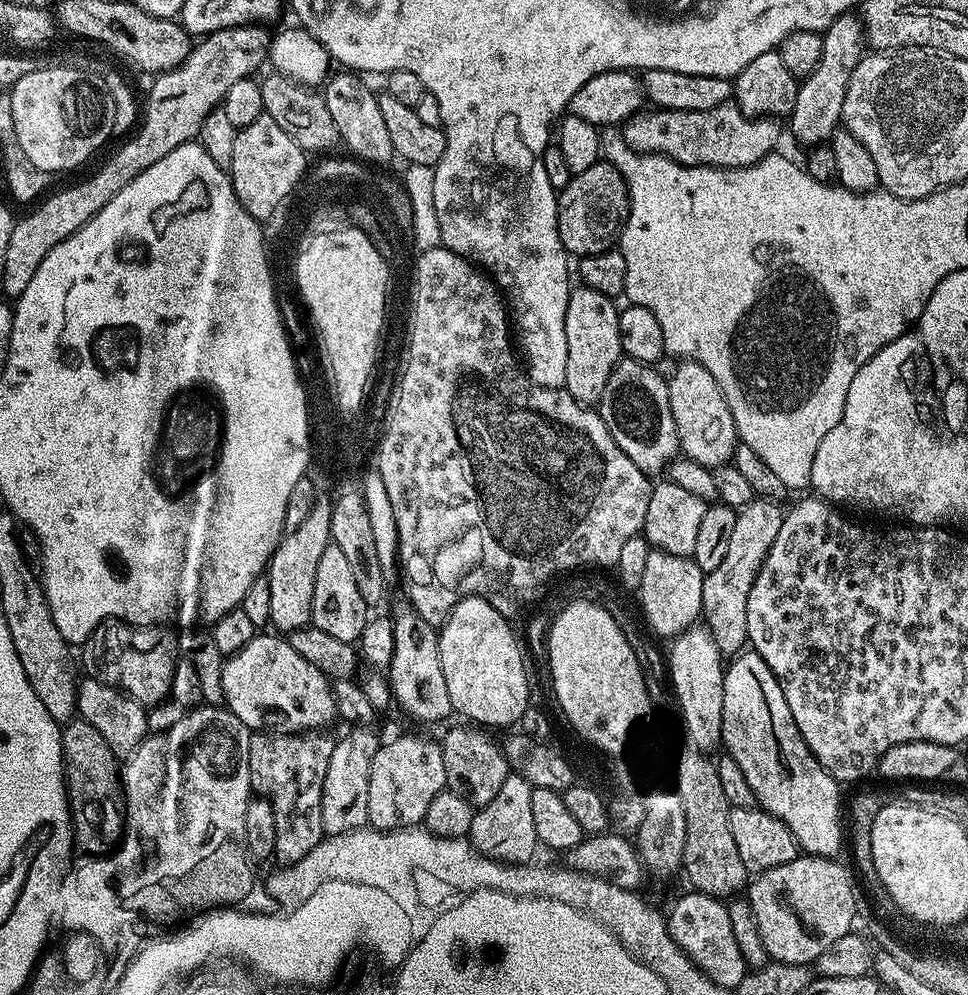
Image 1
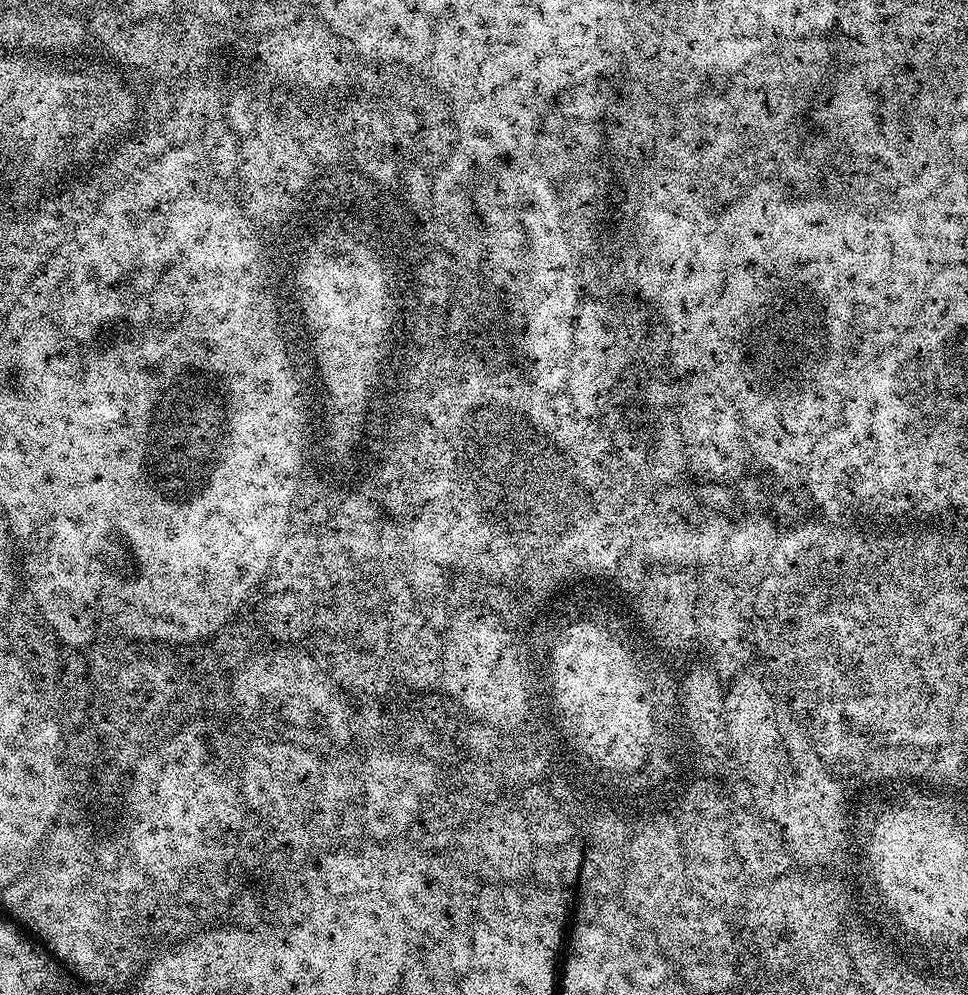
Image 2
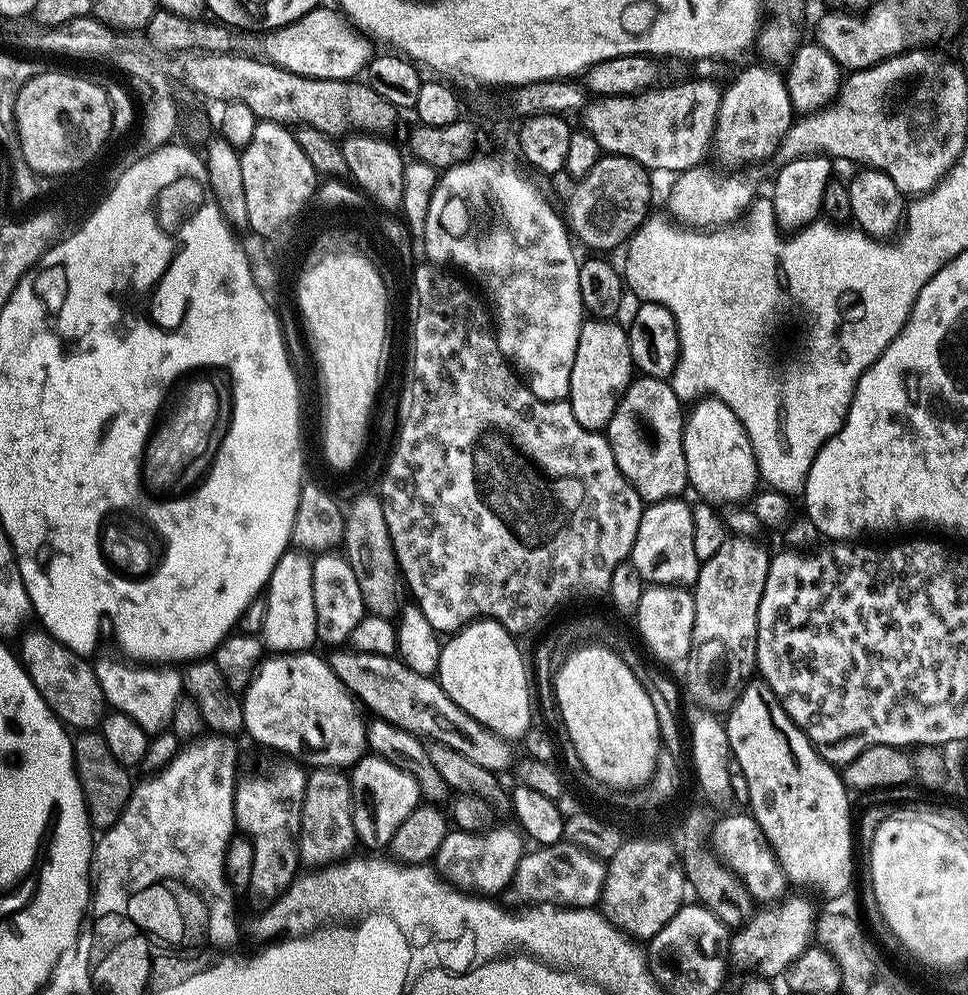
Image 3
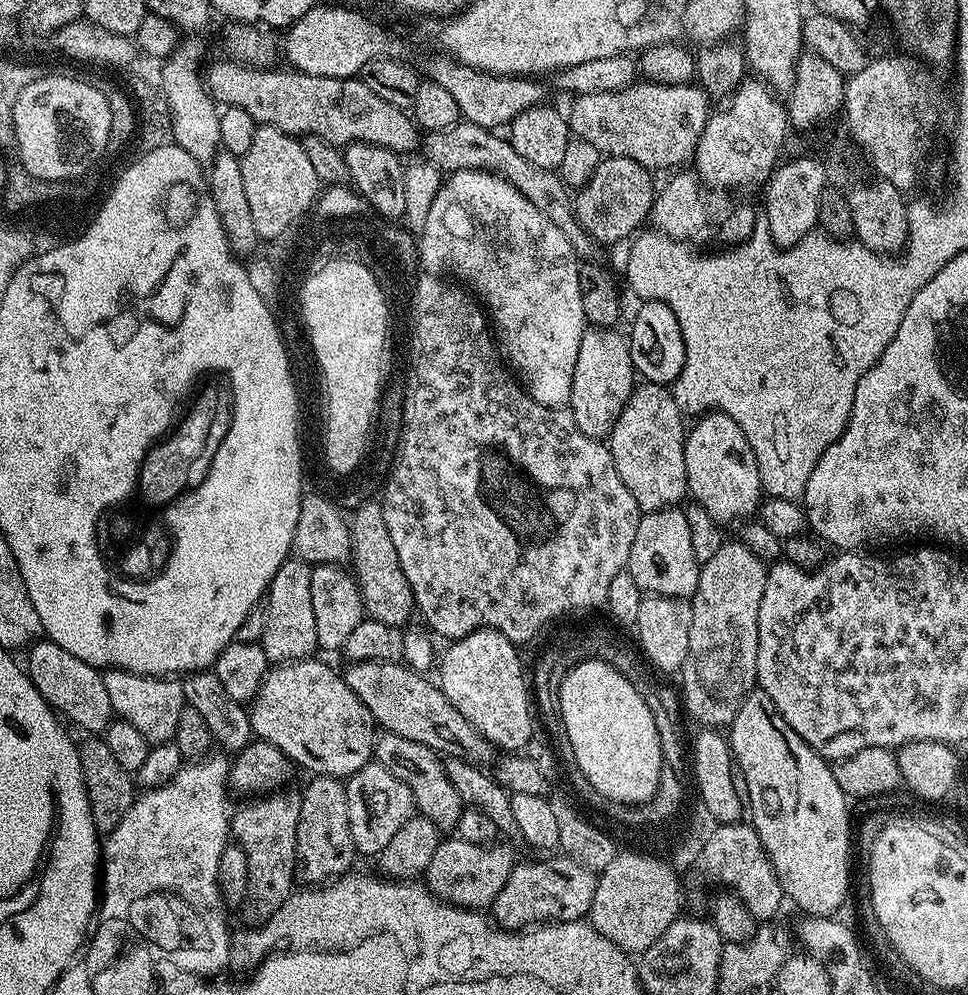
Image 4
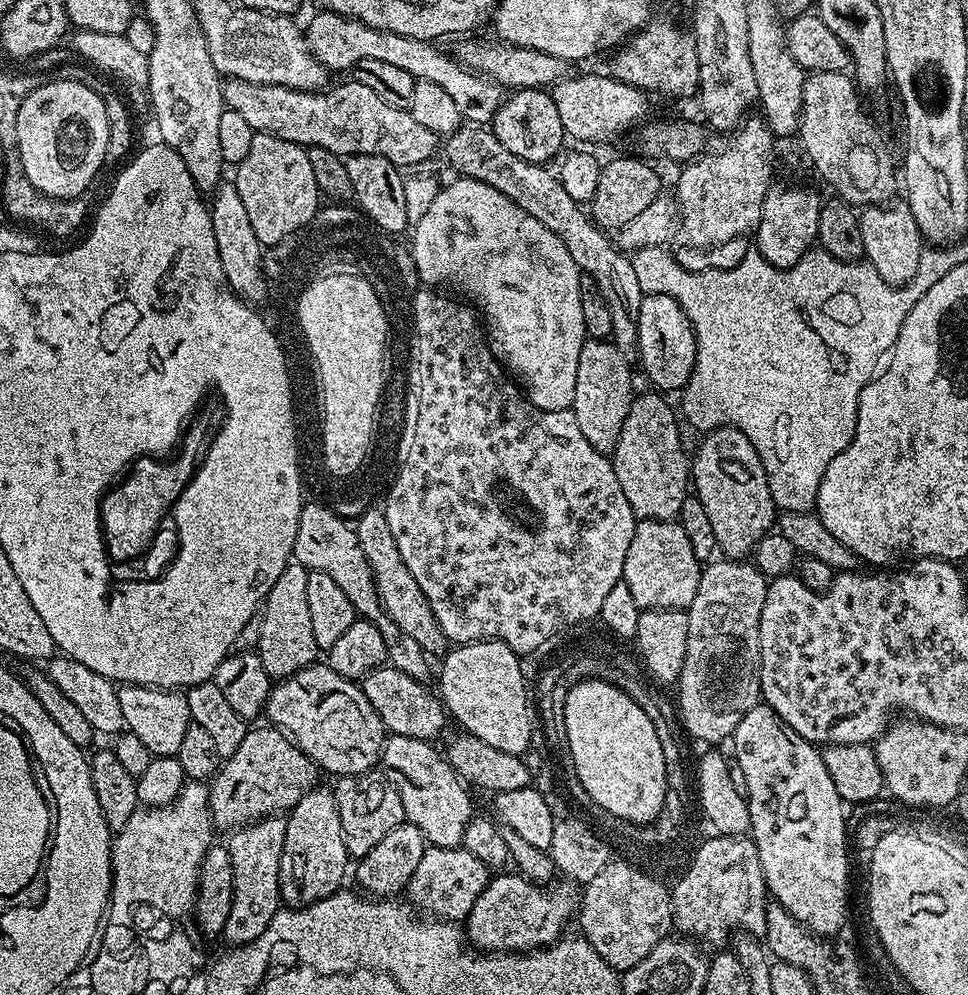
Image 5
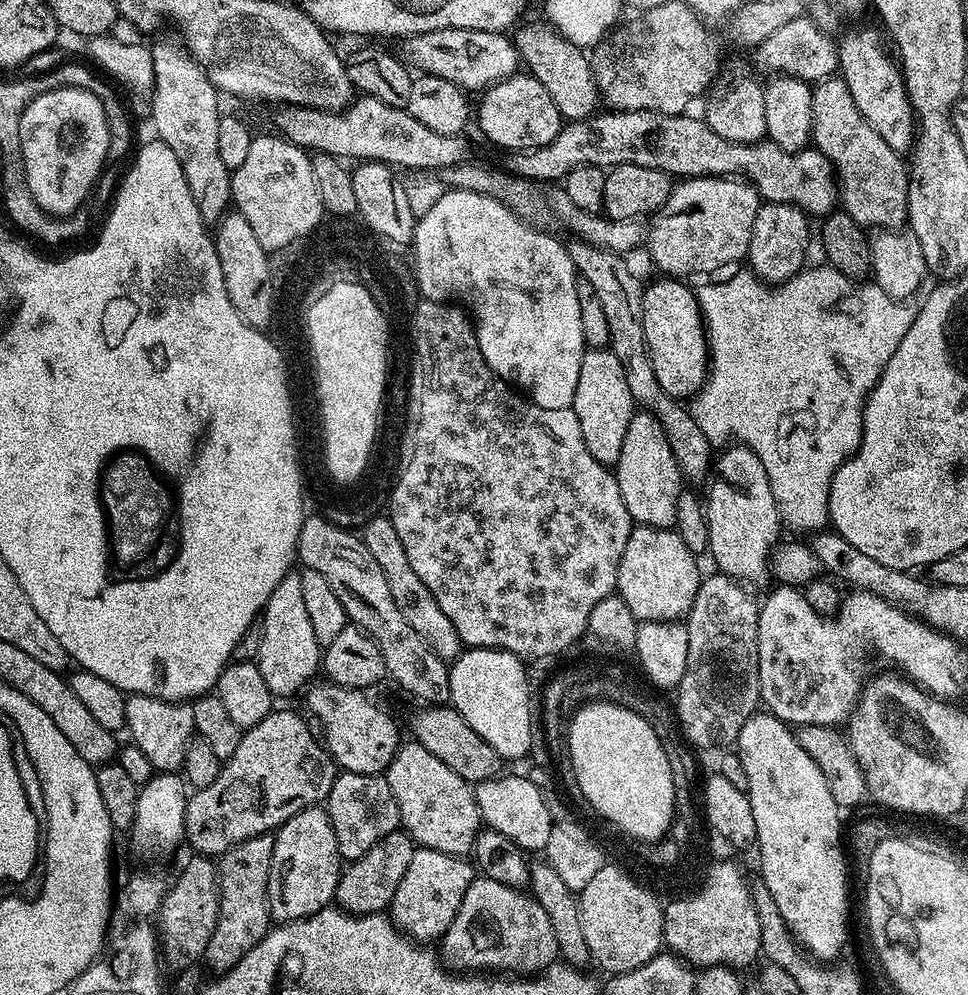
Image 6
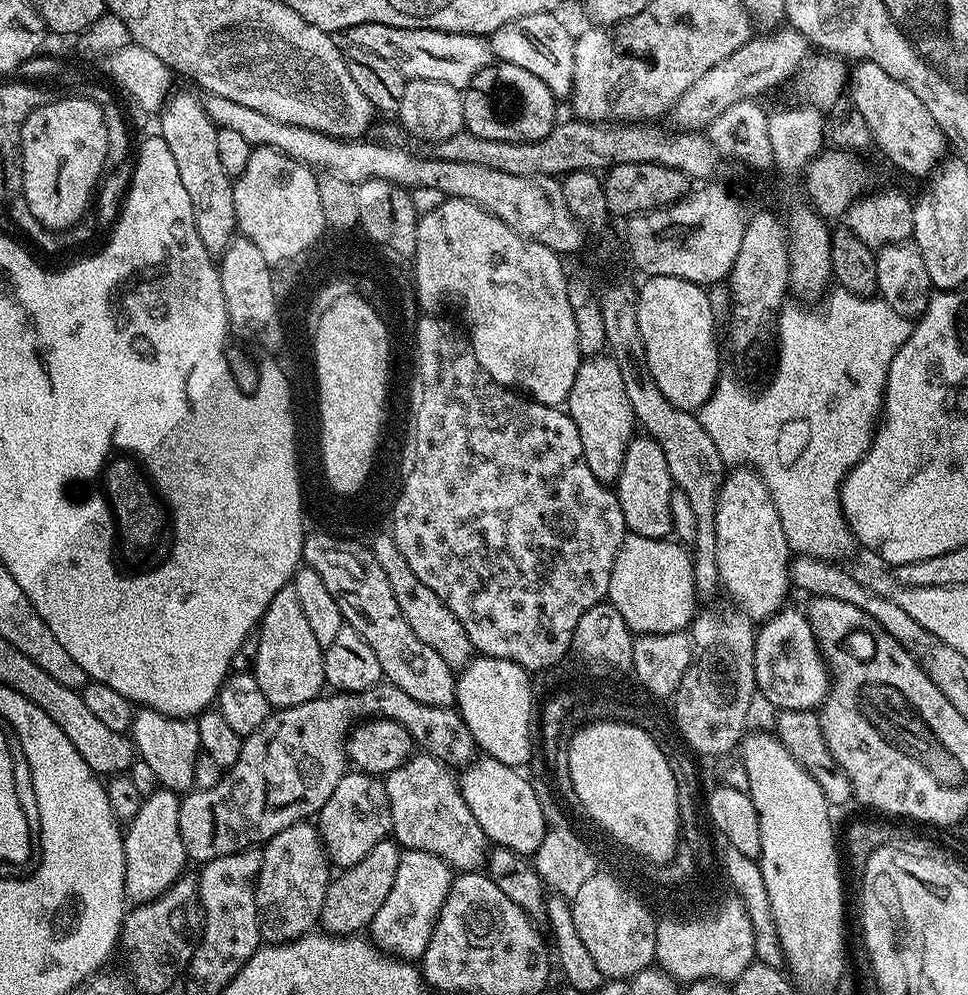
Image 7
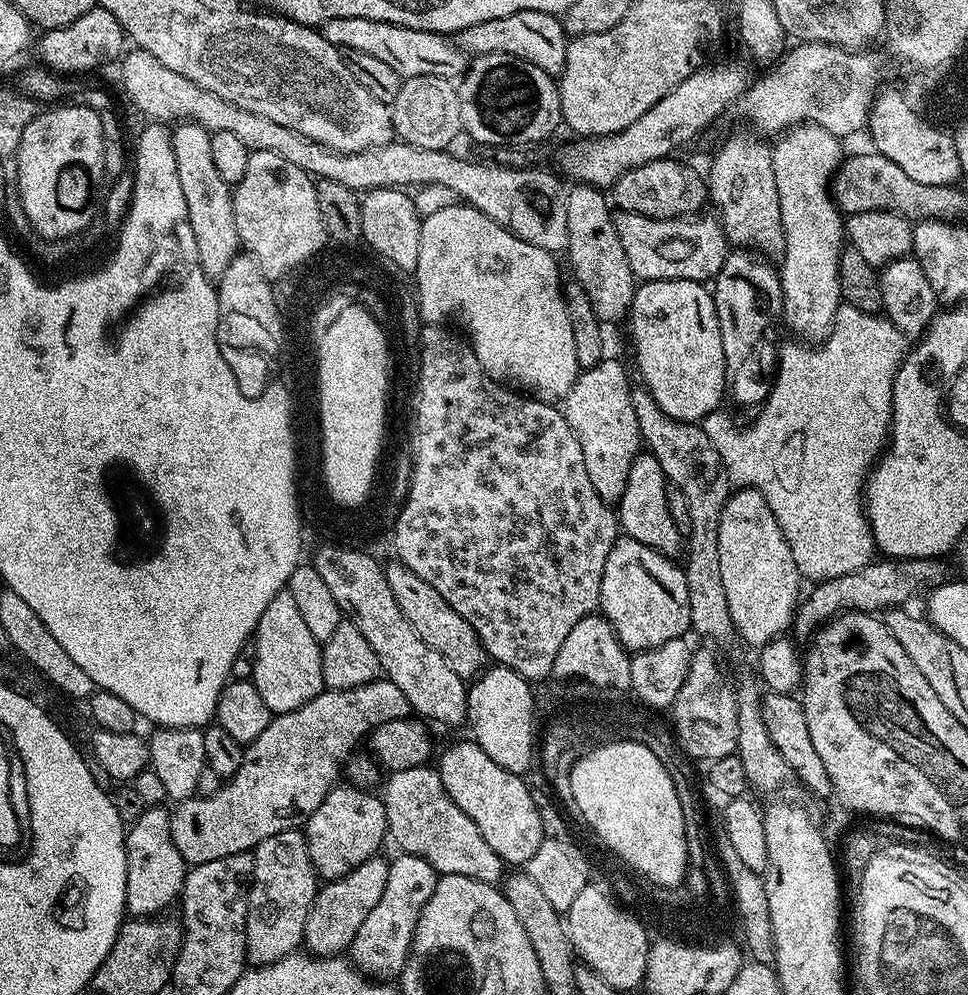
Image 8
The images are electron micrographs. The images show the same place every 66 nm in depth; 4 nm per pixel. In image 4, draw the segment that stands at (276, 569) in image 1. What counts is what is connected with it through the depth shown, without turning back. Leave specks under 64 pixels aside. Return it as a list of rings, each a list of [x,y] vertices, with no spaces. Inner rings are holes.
[[[289,558],[274,574],[266,593],[268,617],[262,643],[266,658],[273,665],[307,660],[317,651],[314,634],[314,609],[310,603],[310,574],[312,568],[299,558]]]

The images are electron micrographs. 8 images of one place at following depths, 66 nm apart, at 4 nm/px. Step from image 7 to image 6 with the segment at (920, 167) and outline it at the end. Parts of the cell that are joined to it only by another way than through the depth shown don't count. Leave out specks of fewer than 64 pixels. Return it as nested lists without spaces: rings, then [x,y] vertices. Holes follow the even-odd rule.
[[[852,28],[844,37],[839,37],[838,76],[846,82],[850,98],[854,98],[854,106],[858,106],[862,118],[866,118],[866,122],[878,130],[879,136],[886,141],[886,146],[890,146],[890,150],[904,154],[913,147],[918,131],[918,116],[912,111],[912,103],[904,88],[904,78],[897,61],[884,53],[881,33],[877,32],[872,28]]]

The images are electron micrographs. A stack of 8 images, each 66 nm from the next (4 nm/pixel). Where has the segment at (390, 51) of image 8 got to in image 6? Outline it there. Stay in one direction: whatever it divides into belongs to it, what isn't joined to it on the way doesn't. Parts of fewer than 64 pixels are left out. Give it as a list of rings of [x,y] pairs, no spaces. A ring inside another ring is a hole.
[[[447,28],[423,32],[417,36],[407,37],[403,41],[407,63],[421,73],[446,78],[459,84],[466,90],[480,88],[487,90],[507,76],[517,75],[522,61],[515,43],[507,40],[504,32],[487,32],[486,30],[466,30],[465,28]]]

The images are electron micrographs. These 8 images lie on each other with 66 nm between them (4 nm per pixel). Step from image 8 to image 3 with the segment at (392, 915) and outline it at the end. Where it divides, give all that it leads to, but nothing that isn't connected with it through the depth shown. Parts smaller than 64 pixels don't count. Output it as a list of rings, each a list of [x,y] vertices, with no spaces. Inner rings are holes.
[[[493,826],[486,832],[450,830],[434,857],[435,867],[443,878],[456,889],[475,890],[480,894],[500,892],[507,884],[509,887],[524,857],[526,840],[519,827],[500,827]]]

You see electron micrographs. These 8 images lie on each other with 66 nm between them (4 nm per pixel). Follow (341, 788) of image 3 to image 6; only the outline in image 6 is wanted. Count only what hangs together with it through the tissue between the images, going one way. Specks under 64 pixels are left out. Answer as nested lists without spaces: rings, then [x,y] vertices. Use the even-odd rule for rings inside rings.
[[[323,807],[303,808],[272,836],[274,850],[268,871],[268,910],[276,922],[301,920],[329,907],[336,899],[342,871],[342,857],[334,826]]]

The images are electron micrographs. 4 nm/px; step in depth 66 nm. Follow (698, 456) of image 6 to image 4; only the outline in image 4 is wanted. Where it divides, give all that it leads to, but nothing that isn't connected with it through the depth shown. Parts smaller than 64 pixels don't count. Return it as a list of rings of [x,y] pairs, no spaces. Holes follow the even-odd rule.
[[[461,119],[459,124],[446,130],[427,133],[422,140],[422,152],[423,148],[423,159],[439,168],[441,173],[495,172],[503,180],[510,181],[525,198],[534,202],[534,206],[538,206],[538,210],[542,210],[542,214],[546,214],[546,218],[550,218],[550,222],[554,222],[554,226],[558,226],[558,230],[562,230],[562,234],[566,234],[577,257],[591,257],[588,255],[591,254],[592,248],[594,249],[594,242],[588,237],[584,227],[576,221],[576,209],[570,196],[567,196],[569,193],[564,181],[553,169],[539,168],[534,166],[534,162],[526,162],[526,158],[522,158],[522,154],[514,150],[511,139],[504,137],[503,140],[495,131],[474,126],[474,122]]]

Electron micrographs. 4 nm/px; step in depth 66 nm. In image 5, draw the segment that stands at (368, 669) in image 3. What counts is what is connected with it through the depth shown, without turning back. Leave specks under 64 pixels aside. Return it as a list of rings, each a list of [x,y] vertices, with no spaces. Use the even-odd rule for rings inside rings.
[[[391,666],[375,668],[370,675],[364,677],[362,687],[370,706],[382,718],[385,729],[393,736],[409,736],[419,740],[435,741],[436,735],[450,724],[450,717],[445,709],[444,701],[435,691],[428,689],[423,680],[410,678],[410,674],[402,674],[402,670]]]

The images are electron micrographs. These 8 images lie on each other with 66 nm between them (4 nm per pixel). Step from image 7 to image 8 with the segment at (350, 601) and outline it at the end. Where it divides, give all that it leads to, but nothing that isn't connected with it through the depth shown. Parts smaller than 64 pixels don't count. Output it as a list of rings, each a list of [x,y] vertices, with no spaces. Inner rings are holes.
[[[332,544],[317,550],[316,569],[322,574],[322,582],[330,586],[330,594],[334,594],[334,602],[338,602],[341,613],[358,626],[362,638],[370,642],[370,650],[374,650],[378,658],[381,673],[406,694],[408,707],[417,717],[433,725],[445,724],[448,728],[463,725],[468,719],[468,684],[454,674],[447,662],[418,638],[414,626],[406,622],[406,614],[402,614],[398,602],[394,602],[381,561],[359,552],[356,549],[359,547]]]

